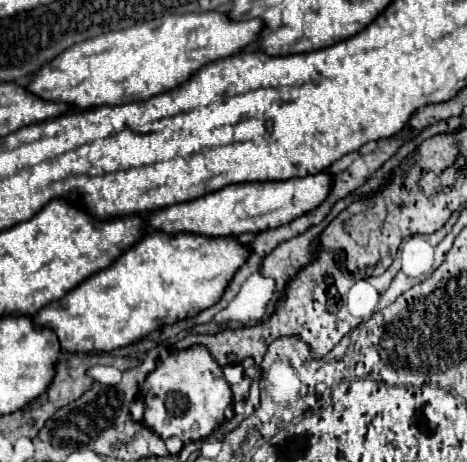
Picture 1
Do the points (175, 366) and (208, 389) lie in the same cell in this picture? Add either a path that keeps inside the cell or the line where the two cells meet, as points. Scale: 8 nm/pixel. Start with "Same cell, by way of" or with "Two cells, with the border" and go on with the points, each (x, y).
Same cell, by way of (193, 377)

